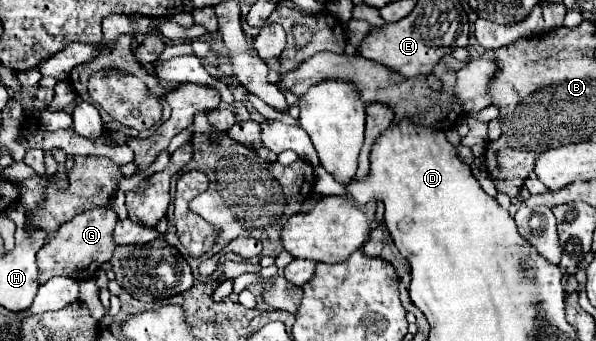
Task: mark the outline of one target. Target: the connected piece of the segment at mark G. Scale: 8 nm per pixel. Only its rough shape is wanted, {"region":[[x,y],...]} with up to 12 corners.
{"region":[[95,207],[37,251],[39,283],[91,279],[113,253],[115,211]]}

